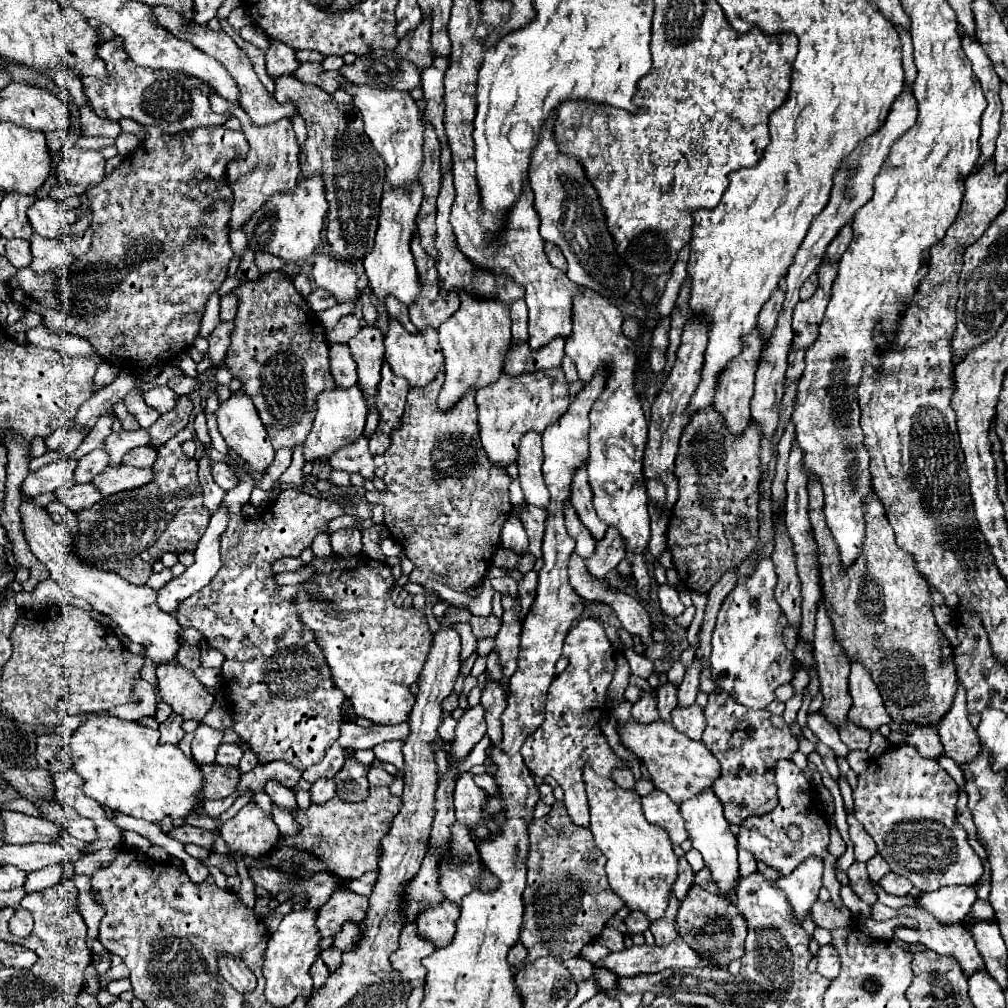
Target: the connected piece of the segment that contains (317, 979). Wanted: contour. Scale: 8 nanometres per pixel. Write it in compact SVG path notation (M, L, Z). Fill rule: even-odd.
M320 959L320 961L316 961L316 963L312 965L310 975L312 975L312 979L314 979L314 989L320 989L320 987L324 985L324 981L328 979L330 971L328 971L328 967L324 965L324 961Z

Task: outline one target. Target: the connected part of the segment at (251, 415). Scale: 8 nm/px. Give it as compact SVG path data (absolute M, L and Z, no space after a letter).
M236 391L230 395L230 399L220 403L216 417L218 417L218 431L224 437L224 441L228 443L228 447L232 451L236 451L252 467L252 471L264 473L266 467L270 467L270 463L274 461L274 449L268 441L268 433L264 429L264 423L258 417L258 411L256 411L252 399L244 393Z

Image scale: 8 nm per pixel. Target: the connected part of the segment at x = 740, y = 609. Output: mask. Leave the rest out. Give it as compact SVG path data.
M768 557L758 563L756 571L744 583L738 583L732 593L728 593L712 631L712 677L720 689L736 697L736 701L748 709L764 709L774 701L774 689L792 681L794 655L782 641L788 621L774 599L774 587L776 571Z

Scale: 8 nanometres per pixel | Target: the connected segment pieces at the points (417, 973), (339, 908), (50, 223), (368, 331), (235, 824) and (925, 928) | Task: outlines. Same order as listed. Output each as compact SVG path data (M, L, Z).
M408 923L402 927L398 951L390 957L392 967L400 971L414 987L422 987L426 983L426 969L422 965L422 959L428 957L434 949L434 943L420 937L416 933L416 925Z
M338 889L332 893L330 901L320 907L320 917L316 919L320 935L332 937L342 931L346 923L362 923L368 911L368 899L350 889Z
M46 197L34 201L34 205L28 209L28 219L38 235L58 239L66 227L82 219L82 211L78 207L68 207L64 201Z
M366 325L356 337L348 341L354 361L358 363L358 385L368 405L376 403L376 385L380 381L380 369L384 361L384 335L376 325Z
M250 801L220 827L220 835L232 851L260 857L276 845L280 831L276 823L254 801Z
M914 893L914 903L912 903L912 905L904 905L904 907L900 907L898 910L887 907L880 902L876 902L871 907L870 918L875 921L886 921L898 917L898 915L916 919L916 921L918 921L918 929L922 931L922 943L924 943L928 949L936 951L936 953L954 955L954 957L958 959L958 963L962 965L962 969L964 969L966 975L970 975L974 969L982 969L984 961L982 961L982 957L980 957L980 953L978 953L974 941L972 941L972 935L964 929L964 925L962 925L962 923L946 923L946 925L944 925L942 921L938 921L932 913L928 913L926 909L922 909L922 907L918 905L918 893Z

